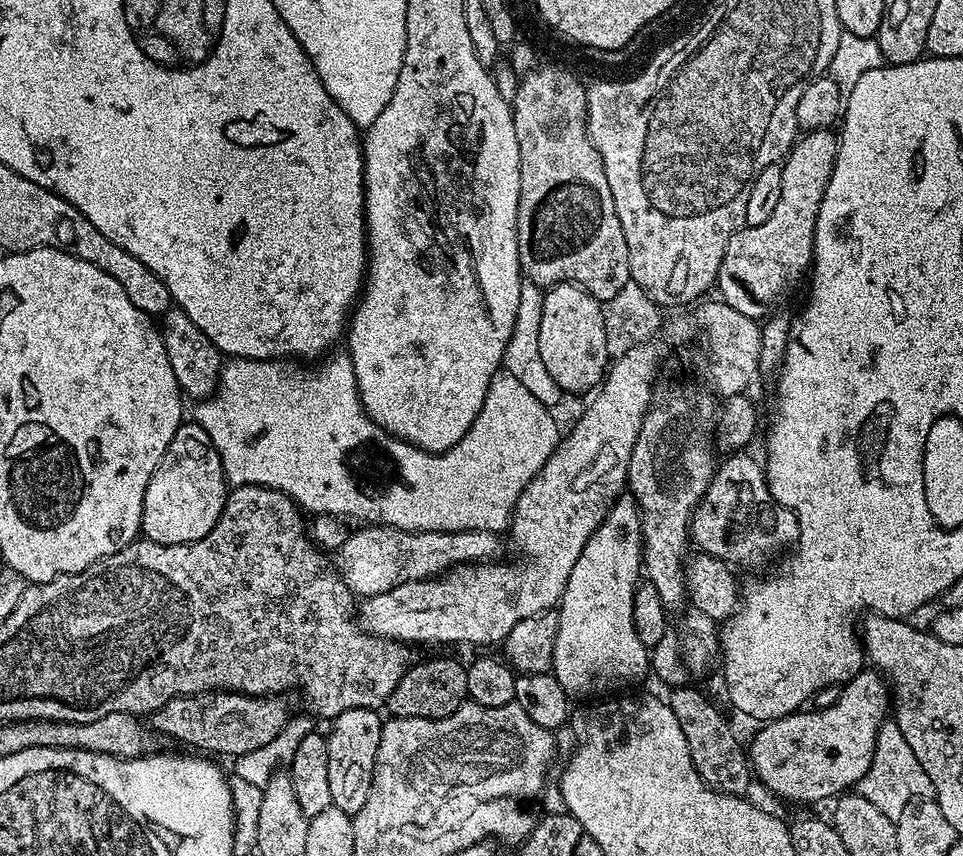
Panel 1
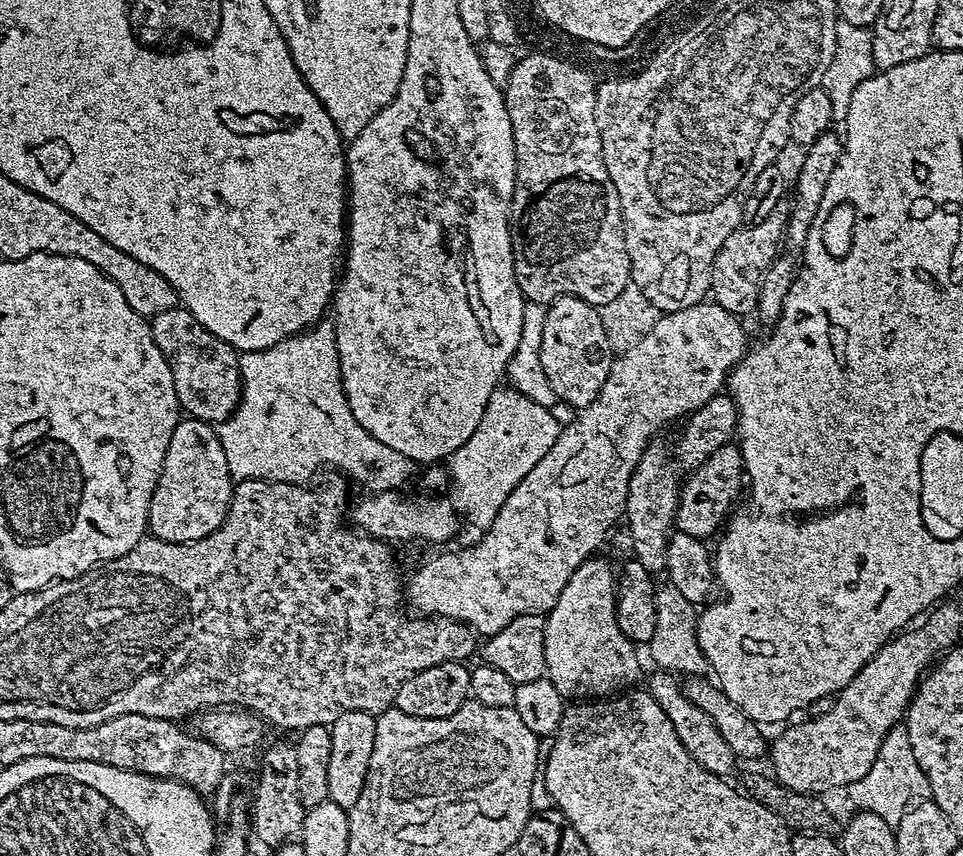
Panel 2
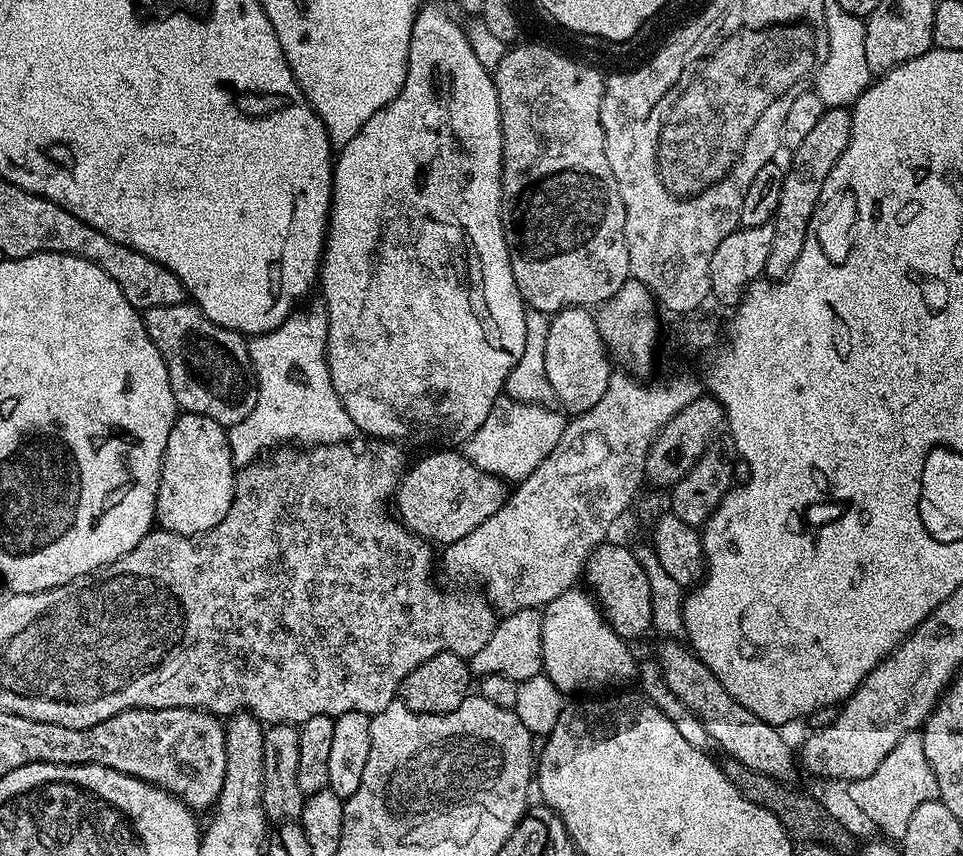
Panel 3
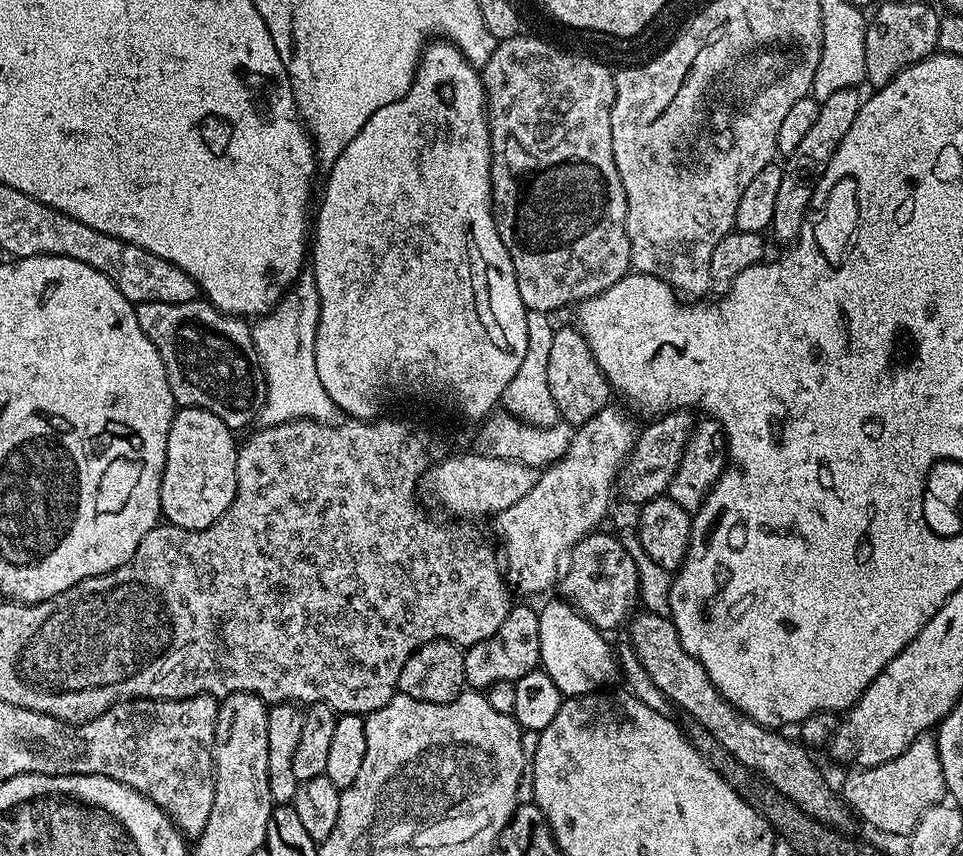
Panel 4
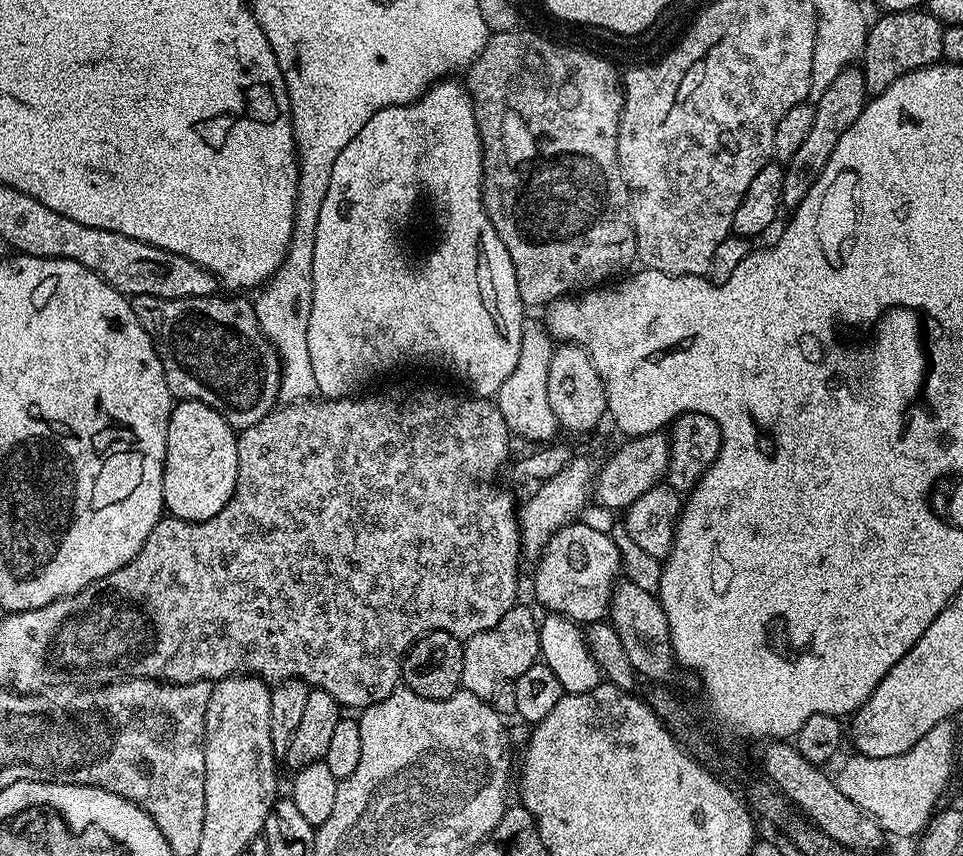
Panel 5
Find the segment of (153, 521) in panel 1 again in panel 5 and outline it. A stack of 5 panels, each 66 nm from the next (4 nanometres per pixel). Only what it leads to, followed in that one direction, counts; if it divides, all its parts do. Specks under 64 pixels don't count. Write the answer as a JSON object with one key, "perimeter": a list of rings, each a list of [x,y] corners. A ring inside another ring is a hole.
{"perimeter":[[[181,400],[173,407],[166,430],[164,459],[164,507],[179,520],[202,522],[214,518],[230,502],[238,478],[237,433],[210,406],[197,400]]]}

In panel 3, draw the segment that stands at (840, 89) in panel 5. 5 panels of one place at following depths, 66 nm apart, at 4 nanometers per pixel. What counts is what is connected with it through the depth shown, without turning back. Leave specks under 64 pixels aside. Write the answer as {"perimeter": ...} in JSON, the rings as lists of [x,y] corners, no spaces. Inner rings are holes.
{"perimeter":[[[825,108],[814,130],[810,130],[802,146],[794,150],[796,161],[787,165],[782,182],[782,198],[778,198],[778,210],[772,221],[774,242],[770,242],[770,258],[766,258],[763,270],[767,279],[773,282],[784,280],[794,262],[798,262],[798,254],[802,254],[802,246],[806,246],[806,230],[810,226],[810,218],[814,218],[818,198],[825,195],[830,170],[834,170],[838,158],[842,158],[851,133],[852,113],[848,108]]]}

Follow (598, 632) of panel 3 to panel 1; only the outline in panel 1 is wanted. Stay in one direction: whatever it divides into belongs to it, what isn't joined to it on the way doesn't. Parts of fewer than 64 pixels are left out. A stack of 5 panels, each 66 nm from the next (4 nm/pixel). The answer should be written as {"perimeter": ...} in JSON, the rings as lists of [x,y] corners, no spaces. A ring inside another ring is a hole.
{"perimeter":[[[624,494],[608,511],[602,526],[594,530],[590,542],[582,546],[582,554],[578,554],[578,562],[574,562],[574,570],[570,570],[566,590],[558,605],[558,630],[554,638],[551,673],[562,686],[562,690],[566,690],[569,698],[604,698],[609,694],[631,689],[628,688],[631,684],[636,684],[644,675],[649,675],[650,650],[642,642],[642,638],[638,638],[638,630],[634,626],[634,598],[641,580],[640,511],[636,509],[636,502],[631,495]]]}

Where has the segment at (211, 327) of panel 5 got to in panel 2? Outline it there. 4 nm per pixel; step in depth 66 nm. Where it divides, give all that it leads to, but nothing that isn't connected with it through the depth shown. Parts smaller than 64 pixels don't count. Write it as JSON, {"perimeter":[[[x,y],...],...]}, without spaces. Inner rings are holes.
{"perimeter":[[[177,306],[162,310],[162,314],[151,317],[152,337],[162,350],[174,374],[174,390],[178,394],[181,409],[189,417],[219,422],[228,419],[240,405],[240,358],[222,338],[210,334],[193,316],[190,310]]]}

